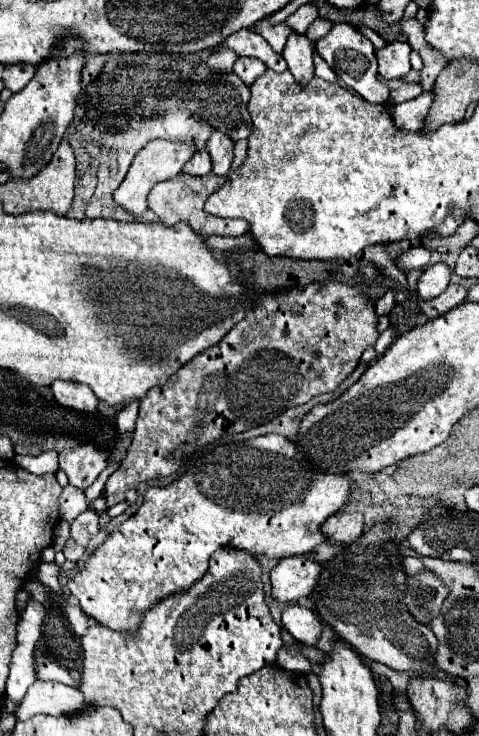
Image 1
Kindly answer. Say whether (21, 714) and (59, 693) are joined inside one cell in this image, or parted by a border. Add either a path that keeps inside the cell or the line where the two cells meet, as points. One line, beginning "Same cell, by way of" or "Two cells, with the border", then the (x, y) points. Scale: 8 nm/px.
Same cell, by way of (49, 704)

